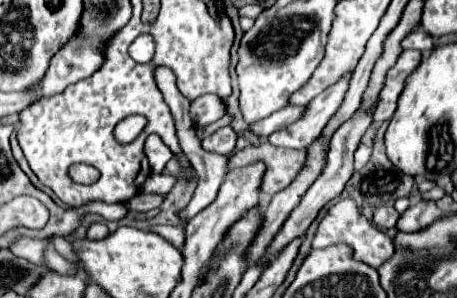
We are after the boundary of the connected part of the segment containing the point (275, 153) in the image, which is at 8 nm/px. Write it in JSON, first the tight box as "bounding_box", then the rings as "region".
{"bounding_box":[229,142,307,198],"region":[[[269,142],[259,146],[247,146],[245,150],[239,150],[229,158],[229,168],[247,166],[257,160],[263,160],[267,164],[267,172],[261,184],[261,198],[271,198],[287,188],[305,168],[307,150],[287,150]]]}

